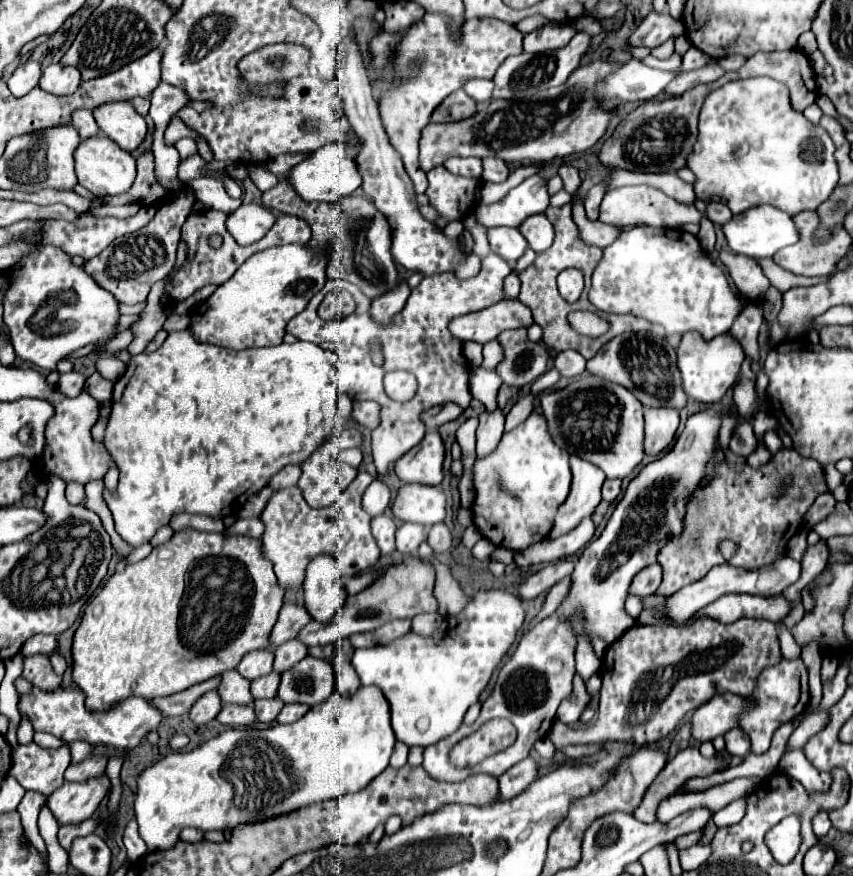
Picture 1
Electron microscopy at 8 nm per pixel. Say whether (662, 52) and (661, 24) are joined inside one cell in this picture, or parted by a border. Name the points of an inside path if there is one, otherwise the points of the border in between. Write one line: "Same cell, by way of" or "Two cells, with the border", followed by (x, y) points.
Two cells, with the border (650, 52), (654, 48), (660, 46), (661, 44), (664, 44), (664, 42), (666, 42), (673, 35), (677, 34)

